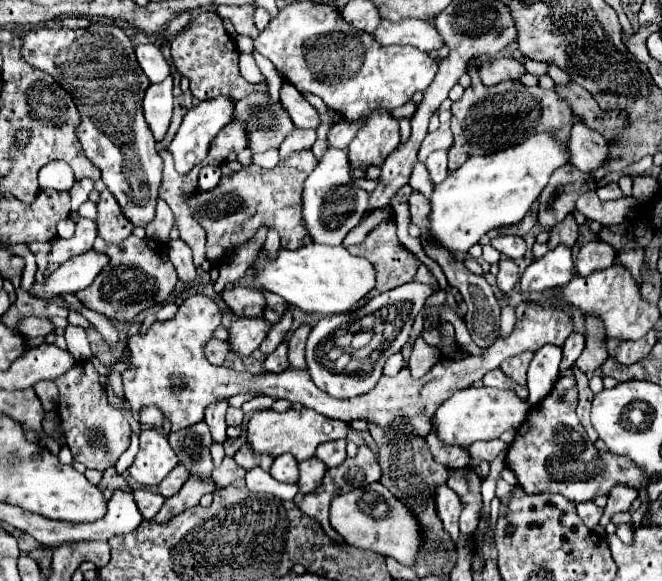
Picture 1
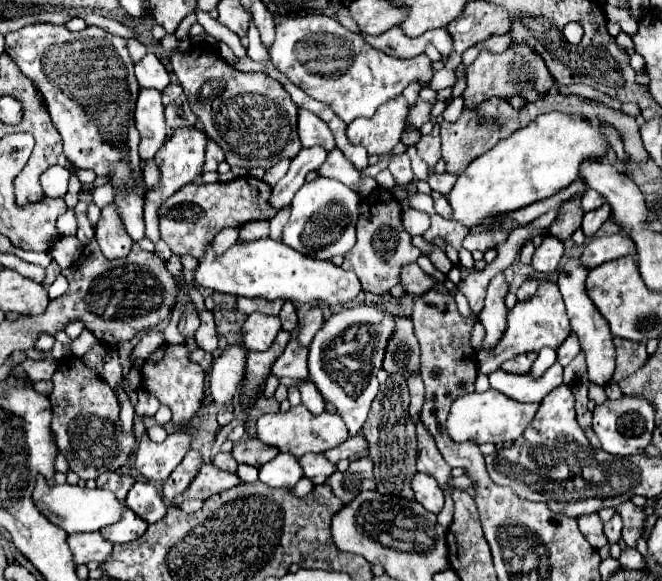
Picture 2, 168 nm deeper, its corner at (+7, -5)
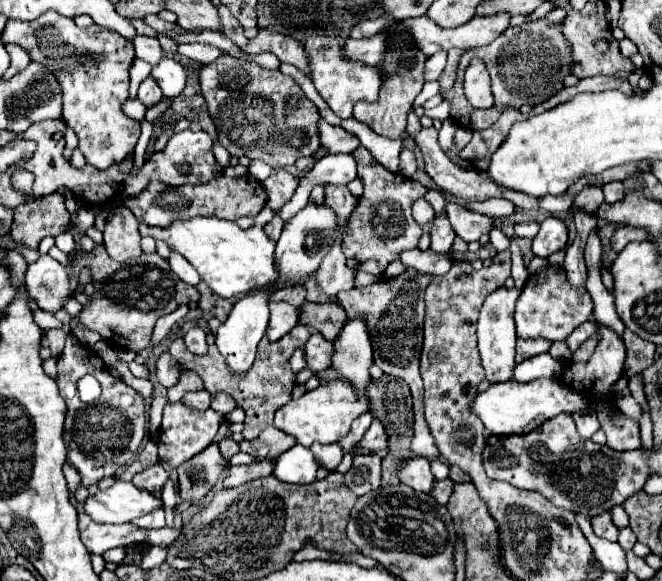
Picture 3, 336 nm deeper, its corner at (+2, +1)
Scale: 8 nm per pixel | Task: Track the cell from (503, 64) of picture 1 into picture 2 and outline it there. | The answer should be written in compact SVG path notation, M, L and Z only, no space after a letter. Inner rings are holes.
M525 44L509 46L503 54L491 54L483 50L477 56L477 60L469 68L465 68L465 76L467 76L467 90L463 92L463 98L469 108L475 108L477 104L481 104L491 96L511 98L513 94L521 94L527 102L531 102L541 98L553 86L553 76L549 74L541 56L537 56Z

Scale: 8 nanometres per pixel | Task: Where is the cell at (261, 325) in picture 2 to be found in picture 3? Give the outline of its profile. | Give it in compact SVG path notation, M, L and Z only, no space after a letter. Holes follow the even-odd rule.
M270 302L270 326L266 336L270 340L280 340L296 324L300 324L300 308L288 302Z

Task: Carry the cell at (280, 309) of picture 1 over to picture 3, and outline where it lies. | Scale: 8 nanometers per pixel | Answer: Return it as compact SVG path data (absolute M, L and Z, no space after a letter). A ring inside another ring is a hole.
M306 302L302 306L300 322L316 328L330 342L336 340L336 334L340 334L346 320L348 320L346 310L338 302L322 302L322 304Z

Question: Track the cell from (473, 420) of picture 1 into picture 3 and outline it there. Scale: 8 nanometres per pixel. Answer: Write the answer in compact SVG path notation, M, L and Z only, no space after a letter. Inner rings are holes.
M538 378L536 382L526 382L526 384L516 380L490 384L490 388L478 394L472 402L472 410L478 414L484 426L494 434L528 434L556 414L578 412L586 408L588 402L582 394L566 386L562 380L548 380L548 378Z

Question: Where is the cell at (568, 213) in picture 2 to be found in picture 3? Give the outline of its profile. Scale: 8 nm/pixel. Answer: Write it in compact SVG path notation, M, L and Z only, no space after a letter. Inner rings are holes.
M588 184L588 186L584 186L584 190L576 196L574 206L580 206L580 208L584 208L586 212L594 214L596 206L600 206L602 202L604 202L602 186L598 186L598 184Z

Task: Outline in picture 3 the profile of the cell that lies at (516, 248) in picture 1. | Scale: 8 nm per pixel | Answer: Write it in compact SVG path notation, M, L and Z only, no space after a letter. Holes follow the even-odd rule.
M449 200L445 202L445 209L456 236L460 236L464 242L478 240L482 234L488 234L494 226L492 218L488 218L484 214L478 214L478 212L470 210L470 208L464 208L464 206L454 202L449 202Z

